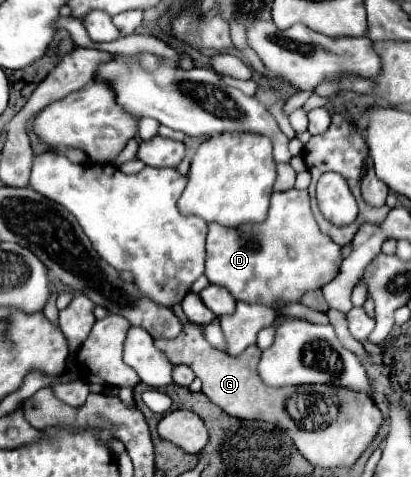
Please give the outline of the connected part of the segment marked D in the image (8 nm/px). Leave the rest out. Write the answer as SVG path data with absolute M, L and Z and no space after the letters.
M308 191L274 193L268 217L256 227L228 231L208 225L206 277L210 283L226 287L236 301L260 303L276 311L290 303L300 303L308 291L318 291L330 283L338 275L340 263L342 247L318 229L310 211Z

